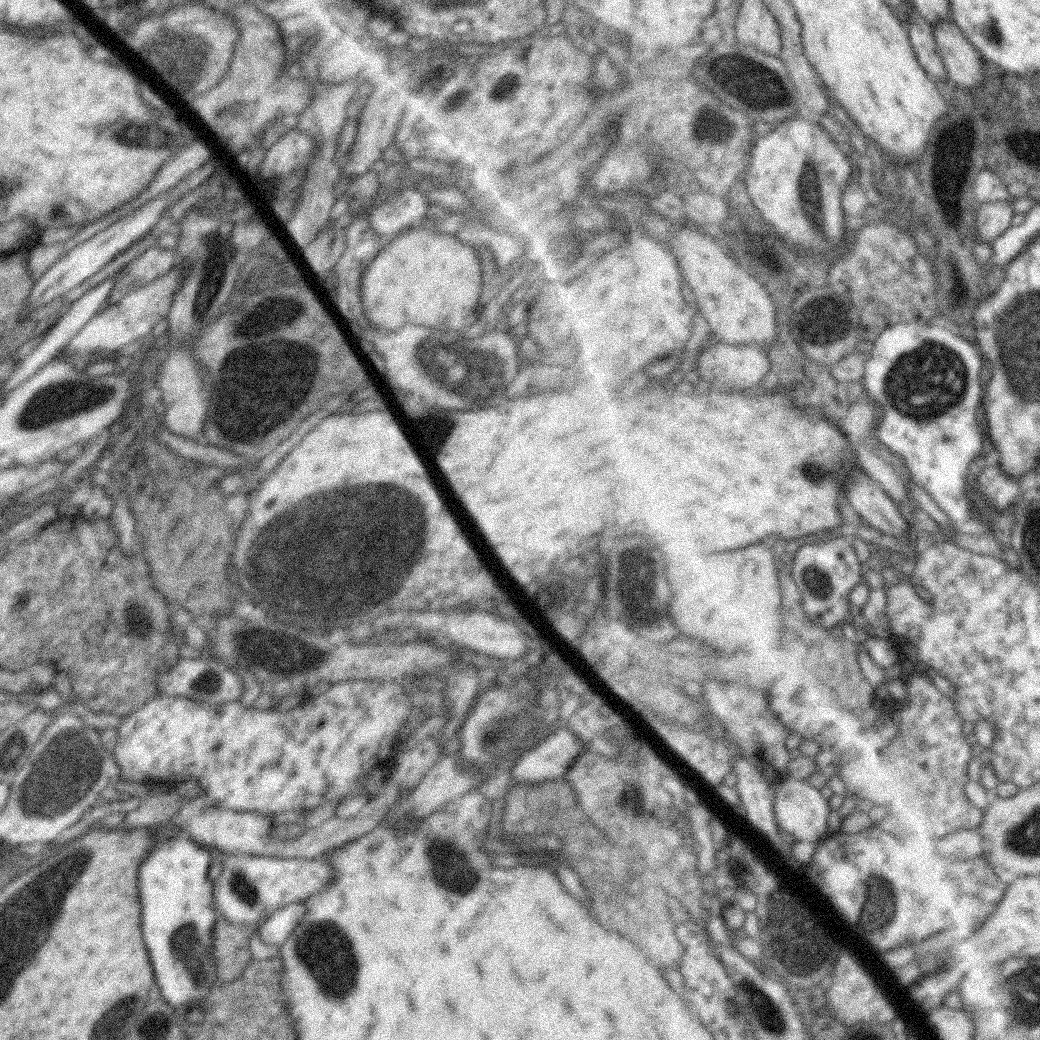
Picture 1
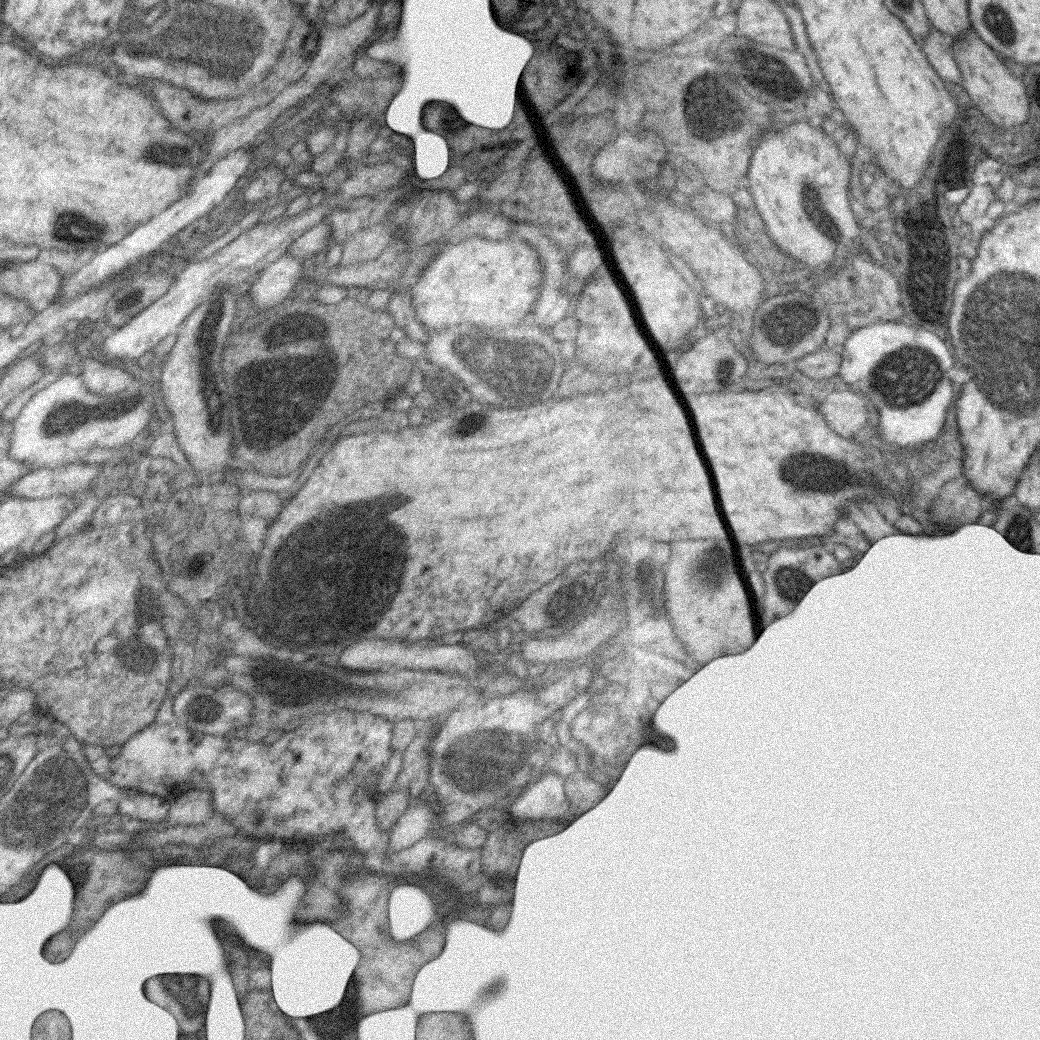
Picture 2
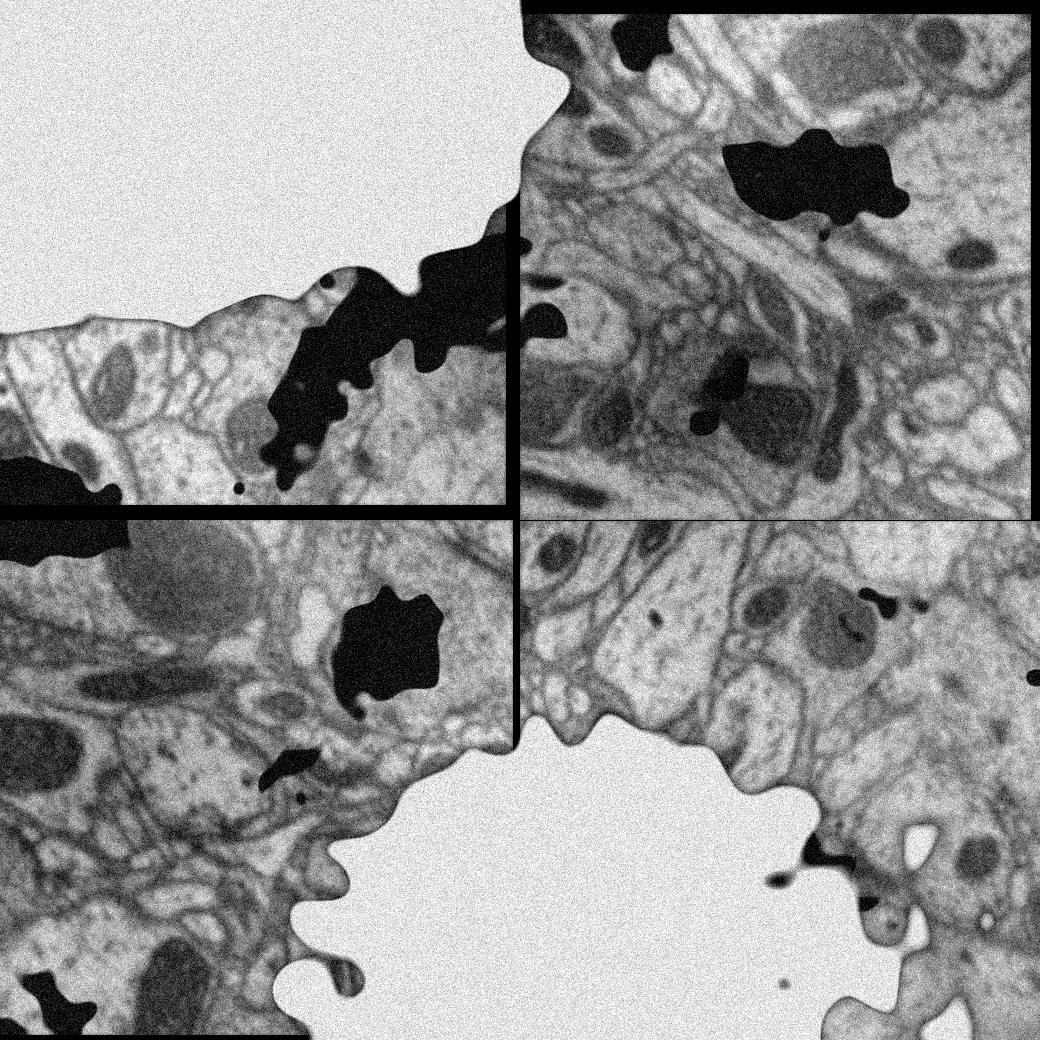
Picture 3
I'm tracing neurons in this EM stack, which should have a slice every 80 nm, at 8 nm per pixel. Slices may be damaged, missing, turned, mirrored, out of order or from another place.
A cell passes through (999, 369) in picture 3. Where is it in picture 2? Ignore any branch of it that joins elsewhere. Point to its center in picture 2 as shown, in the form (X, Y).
(24, 373)

